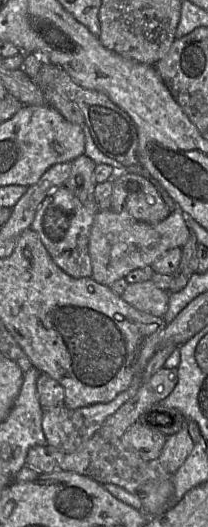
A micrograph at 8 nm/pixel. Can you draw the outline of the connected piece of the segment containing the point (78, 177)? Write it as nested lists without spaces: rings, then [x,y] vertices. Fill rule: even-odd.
[[[83,154],[73,160],[71,163],[72,170],[69,179],[65,184],[66,187],[82,203],[95,203],[95,162]]]

